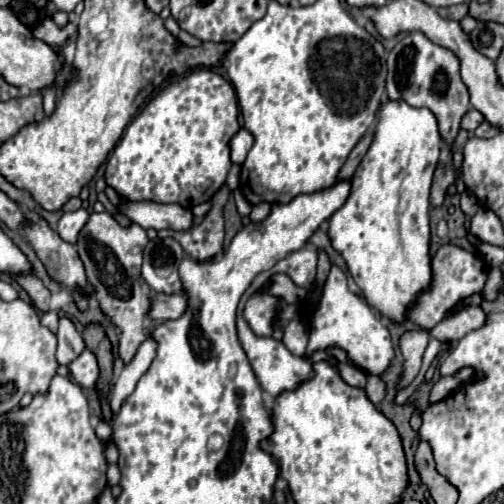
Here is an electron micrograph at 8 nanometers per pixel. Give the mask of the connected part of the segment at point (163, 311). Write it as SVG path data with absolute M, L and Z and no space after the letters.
M152 293L152 319L154 321L166 321L166 319L178 319L186 313L188 297L182 293L178 295L158 295Z

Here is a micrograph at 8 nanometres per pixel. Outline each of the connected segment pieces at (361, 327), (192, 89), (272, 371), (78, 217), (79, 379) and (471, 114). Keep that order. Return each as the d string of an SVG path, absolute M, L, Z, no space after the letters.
M332 265L326 283L320 289L320 299L312 307L306 307L306 313L310 315L310 341L306 347L306 357L312 357L316 351L328 347L338 347L348 353L348 361L354 367L370 375L384 375L396 359L392 335L384 319L378 317L360 295L350 291L348 275L338 265Z
M190 71L176 83L162 87L160 93L132 119L106 161L104 179L108 187L130 201L154 201L164 205L178 203L184 209L192 209L198 203L210 201L212 195L224 185L232 167L228 141L238 127L238 101L232 85L214 71Z
M251 283L240 299L236 312L237 334L238 337L240 337L240 343L242 343L244 351L246 351L246 355L248 355L248 359L250 359L250 365L252 365L252 369L254 369L254 373L256 373L260 385L262 385L262 389L268 391L272 397L278 397L280 393L284 393L284 391L294 391L294 389L298 389L304 381L312 379L312 377L314 377L314 369L312 369L312 363L306 361L304 357L292 355L282 341L278 341L278 339L274 339L274 337L258 337L258 335L252 333L252 329L248 327L248 323L246 323L243 317L243 310L247 300L254 292L256 292L256 289L252 287Z
M78 209L78 211L72 211L72 213L64 213L62 219L58 221L58 227L56 227L58 235L64 241L68 241L68 243L76 243L80 231L88 223L88 217L90 217L90 213L86 209Z
M84 349L68 367L70 367L72 379L74 379L80 387L94 387L94 385L96 385L98 365L96 365L96 357L94 357L92 351Z
M470 109L470 111L462 117L460 127L462 127L462 129L466 129L466 131L474 131L482 121L484 121L482 113L480 113L480 111L476 111L476 109Z

